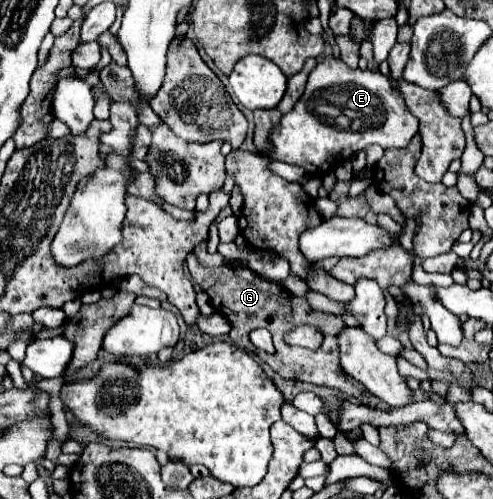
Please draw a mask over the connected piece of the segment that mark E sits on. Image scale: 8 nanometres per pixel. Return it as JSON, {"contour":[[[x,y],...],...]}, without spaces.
{"contour":[[[330,56],[312,70],[312,74],[308,76],[306,92],[296,102],[294,110],[282,116],[280,126],[272,130],[270,140],[274,144],[274,152],[270,152],[268,156],[272,160],[296,164],[312,176],[326,174],[328,170],[332,170],[332,166],[338,166],[342,160],[352,158],[366,146],[378,144],[382,148],[404,148],[412,140],[412,136],[418,134],[418,124],[420,122],[408,112],[400,92],[390,84],[388,78],[378,72],[378,68],[348,70],[342,60]]]}

